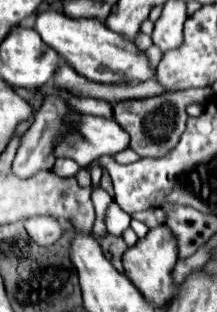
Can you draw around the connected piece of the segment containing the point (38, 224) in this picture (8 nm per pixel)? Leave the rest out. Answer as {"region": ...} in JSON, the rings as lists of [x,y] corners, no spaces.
{"region":[[[32,217],[24,221],[24,227],[38,245],[54,245],[62,237],[62,227],[52,217]]]}

